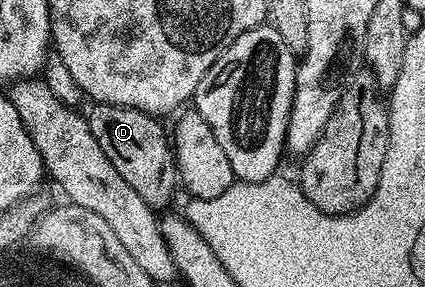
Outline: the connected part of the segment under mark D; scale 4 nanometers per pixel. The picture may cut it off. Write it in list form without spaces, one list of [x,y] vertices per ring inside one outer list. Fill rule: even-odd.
[[[97,103],[91,109],[93,111],[87,112],[86,115],[90,133],[94,133],[94,141],[98,141],[98,145],[102,145],[102,153],[106,153],[106,157],[110,157],[110,165],[114,165],[114,169],[118,169],[118,173],[122,173],[122,181],[126,181],[126,185],[130,185],[130,189],[134,189],[138,193],[138,197],[142,197],[142,201],[146,201],[152,208],[161,209],[160,207],[166,206],[171,201],[176,187],[178,191],[178,172],[174,147],[166,131],[164,135],[163,129],[160,128],[161,120],[147,115],[144,111],[122,105]]]

